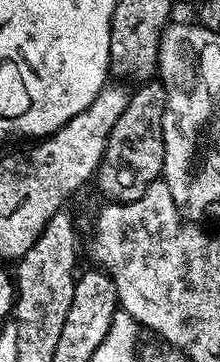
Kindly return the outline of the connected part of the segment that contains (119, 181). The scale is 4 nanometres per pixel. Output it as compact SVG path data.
M159 80L139 84L131 92L124 113L120 115L107 139L103 159L94 177L107 200L120 203L139 200L147 192L148 186L161 178L164 147L160 116L165 105L166 91Z

